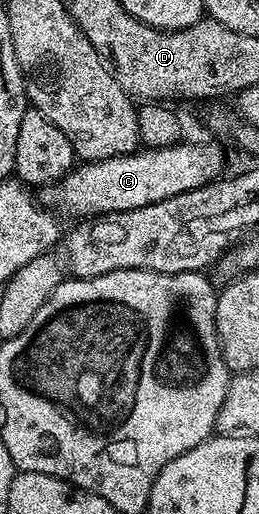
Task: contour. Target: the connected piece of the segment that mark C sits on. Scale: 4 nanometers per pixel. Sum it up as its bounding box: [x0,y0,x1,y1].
[36,140,223,216]

